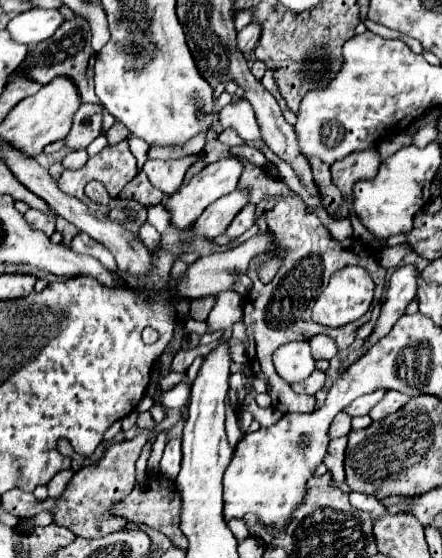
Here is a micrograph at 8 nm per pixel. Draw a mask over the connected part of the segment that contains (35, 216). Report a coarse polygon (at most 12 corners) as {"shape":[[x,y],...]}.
{"shape":[[30,208],[24,214],[28,224],[52,236],[56,216]]}

